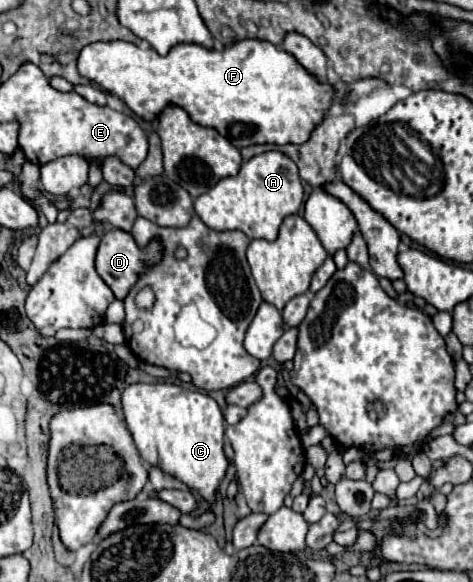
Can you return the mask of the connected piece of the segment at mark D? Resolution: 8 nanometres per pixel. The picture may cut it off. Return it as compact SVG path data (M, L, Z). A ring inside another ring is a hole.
M111 229L101 237L101 243L97 249L97 273L111 287L113 295L117 299L123 299L129 293L129 289L135 285L139 275L145 271L145 267L153 265L159 257L161 257L161 251L157 243L151 243L147 249L139 249L127 231Z

